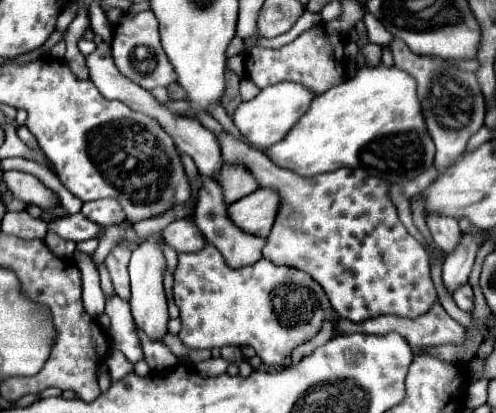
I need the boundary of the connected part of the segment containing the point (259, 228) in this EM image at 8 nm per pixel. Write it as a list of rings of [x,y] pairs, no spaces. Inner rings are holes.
[[[259,188],[253,194],[229,206],[229,216],[239,228],[249,230],[251,234],[263,238],[269,236],[277,212],[279,212],[279,194],[265,188]]]

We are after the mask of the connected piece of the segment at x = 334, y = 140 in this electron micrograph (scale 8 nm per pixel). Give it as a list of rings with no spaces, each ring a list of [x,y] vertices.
[[[383,62],[377,66],[361,66],[355,78],[345,80],[339,86],[319,94],[307,114],[293,126],[293,130],[277,144],[269,148],[269,158],[283,168],[297,172],[299,176],[317,176],[323,172],[333,172],[337,168],[363,168],[377,178],[383,178],[391,184],[405,184],[419,176],[423,170],[433,166],[435,144],[427,134],[423,112],[419,106],[415,78],[407,72],[391,66],[387,68]]]

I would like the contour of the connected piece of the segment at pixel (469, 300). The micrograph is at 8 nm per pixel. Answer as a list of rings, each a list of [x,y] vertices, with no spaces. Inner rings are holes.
[[[469,284],[461,286],[461,288],[459,288],[459,290],[453,294],[453,300],[457,302],[457,306],[459,306],[461,310],[465,310],[465,312],[471,312],[471,310],[473,310],[473,302],[475,302],[471,286],[469,286]]]

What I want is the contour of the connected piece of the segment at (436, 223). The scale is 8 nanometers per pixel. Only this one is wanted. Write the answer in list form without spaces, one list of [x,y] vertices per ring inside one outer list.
[[[431,216],[431,218],[427,218],[427,226],[429,226],[437,246],[441,250],[445,250],[447,254],[457,248],[459,240],[463,236],[463,232],[459,230],[459,224],[447,216]]]

